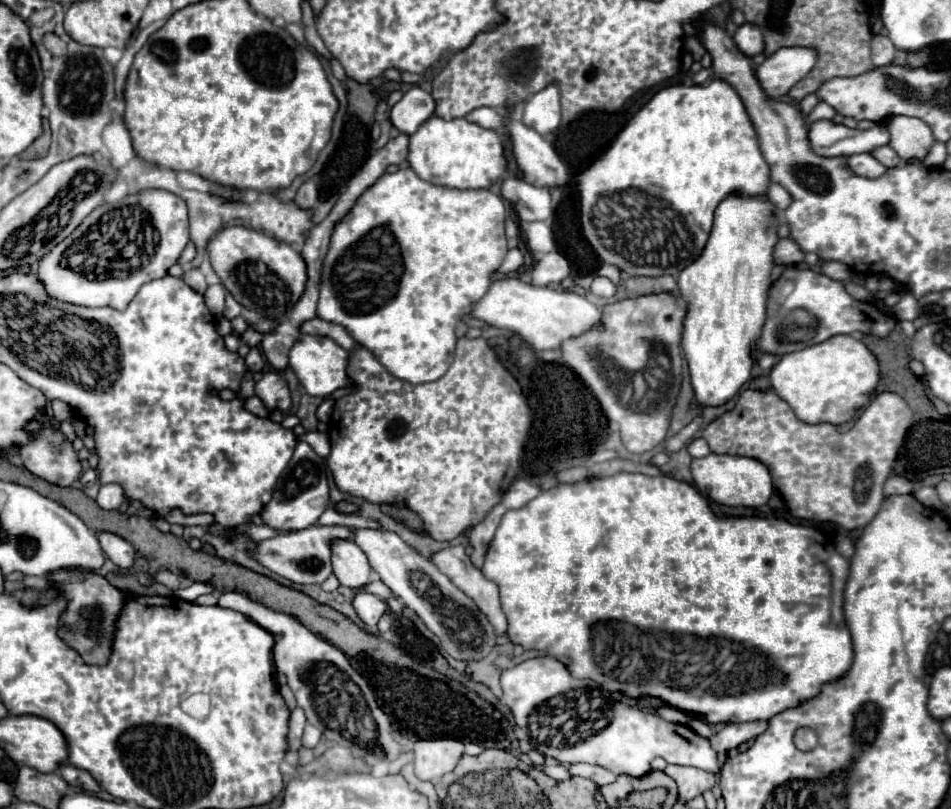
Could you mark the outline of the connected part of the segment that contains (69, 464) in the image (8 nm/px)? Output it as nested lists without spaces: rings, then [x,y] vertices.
[[[49,415],[37,417],[29,425],[29,429],[35,431],[37,435],[29,441],[29,445],[19,447],[19,455],[21,455],[21,461],[23,461],[25,469],[29,469],[33,475],[45,479],[47,483],[53,483],[53,485],[59,485],[59,487],[71,487],[73,481],[81,475],[81,463],[77,459],[77,451],[73,451],[73,445],[63,437],[61,431],[51,429]]]

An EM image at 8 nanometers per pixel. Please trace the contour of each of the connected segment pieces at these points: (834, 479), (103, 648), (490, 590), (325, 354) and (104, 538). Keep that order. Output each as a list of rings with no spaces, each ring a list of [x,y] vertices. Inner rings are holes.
[[[745,389],[731,411],[725,411],[703,429],[703,439],[709,443],[713,453],[747,455],[757,457],[761,463],[765,463],[771,471],[775,489],[785,499],[793,517],[817,523],[831,521],[843,529],[857,529],[865,527],[879,511],[885,499],[883,483],[891,473],[897,451],[911,423],[913,423],[913,411],[909,409],[907,401],[897,393],[879,393],[865,407],[865,411],[857,419],[857,423],[849,429],[849,433],[839,433],[835,425],[827,423],[811,425],[799,421],[789,403],[785,403],[773,389],[767,391]]]
[[[59,569],[49,577],[53,589],[59,591],[59,597],[65,601],[65,609],[59,617],[57,635],[79,653],[79,657],[87,665],[103,667],[111,661],[113,655],[113,641],[117,633],[119,615],[127,603],[125,591],[111,585],[103,575],[95,571],[81,571],[81,569]]]
[[[463,545],[441,549],[429,559],[437,565],[437,569],[441,569],[441,573],[445,573],[453,581],[453,585],[457,585],[463,593],[477,601],[477,607],[489,617],[489,621],[493,621],[497,635],[507,631],[507,619],[499,603],[499,587],[489,581],[479,567],[473,565]]]
[[[303,335],[291,349],[289,355],[289,365],[299,377],[301,385],[305,391],[313,397],[329,397],[335,389],[347,387],[351,383],[347,375],[347,365],[349,365],[349,351],[341,349],[337,343],[329,341],[327,337],[313,337],[313,335]]]
[[[99,533],[99,541],[101,541],[101,547],[105,549],[105,555],[115,565],[119,565],[121,569],[133,569],[135,555],[137,555],[133,545],[129,545],[125,539],[113,533]]]

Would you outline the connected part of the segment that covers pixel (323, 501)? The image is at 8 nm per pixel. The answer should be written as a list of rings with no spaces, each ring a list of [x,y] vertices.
[[[299,441],[295,447],[295,453],[281,473],[277,481],[277,489],[273,493],[273,499],[263,509],[261,517],[269,527],[281,529],[281,531],[299,531],[315,525],[319,515],[329,505],[329,485],[327,485],[327,461],[319,457],[309,443]]]

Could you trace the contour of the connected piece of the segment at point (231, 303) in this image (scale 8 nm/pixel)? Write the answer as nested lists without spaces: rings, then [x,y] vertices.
[[[227,293],[227,299],[225,299],[225,313],[223,313],[223,315],[225,315],[227,319],[233,319],[233,317],[237,317],[237,315],[241,313],[241,309],[243,309],[243,307],[233,299],[233,295]]]

